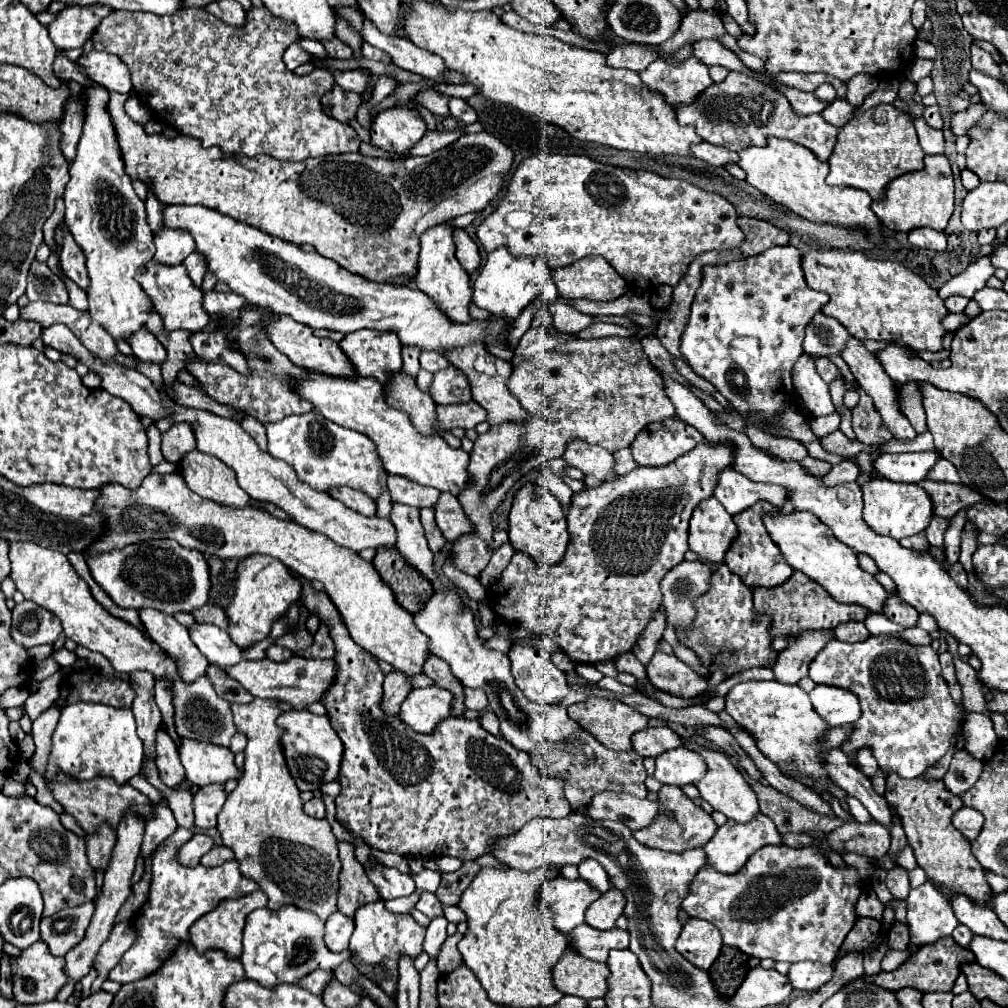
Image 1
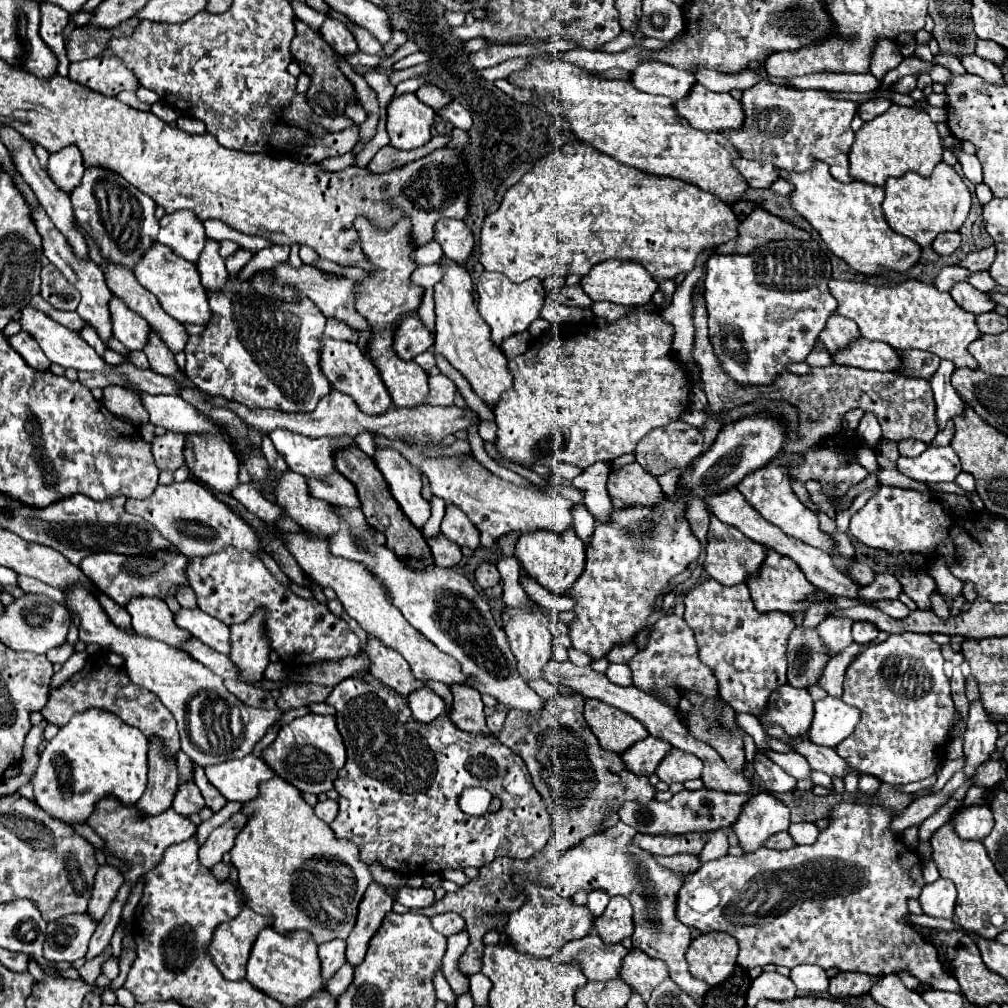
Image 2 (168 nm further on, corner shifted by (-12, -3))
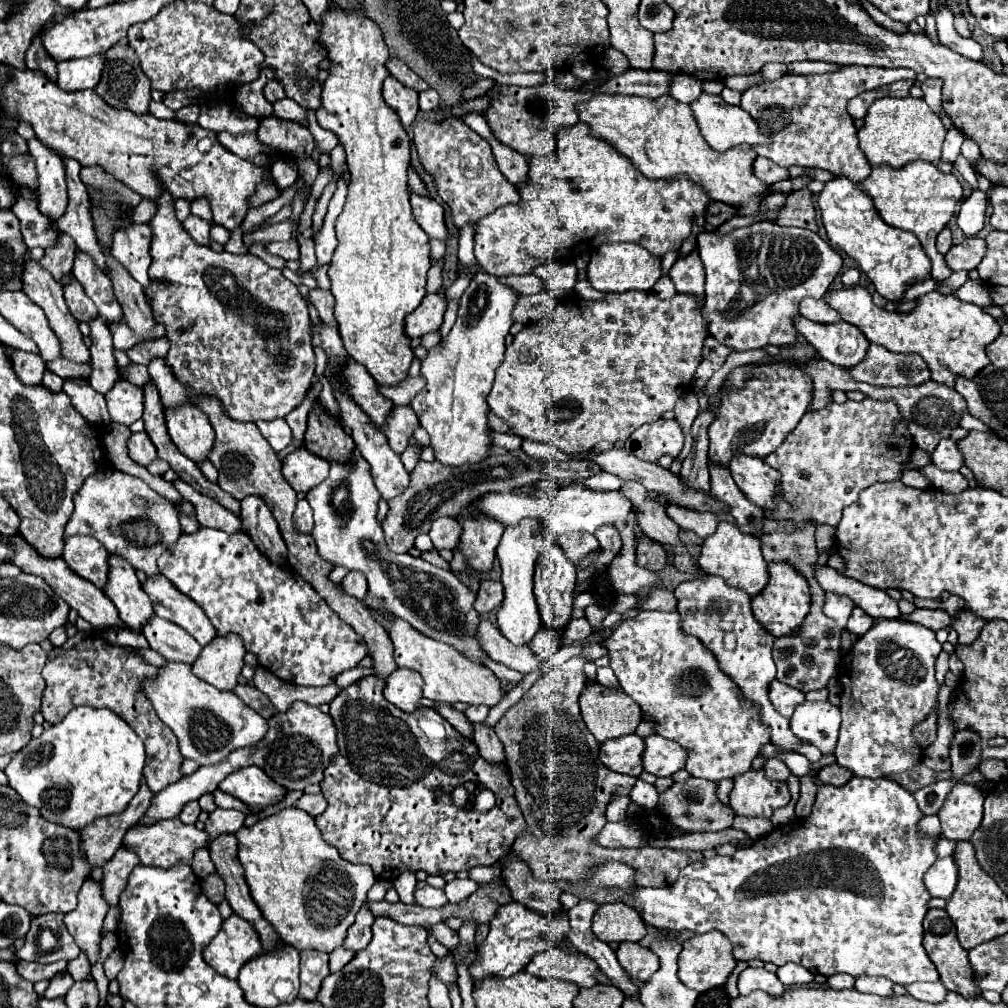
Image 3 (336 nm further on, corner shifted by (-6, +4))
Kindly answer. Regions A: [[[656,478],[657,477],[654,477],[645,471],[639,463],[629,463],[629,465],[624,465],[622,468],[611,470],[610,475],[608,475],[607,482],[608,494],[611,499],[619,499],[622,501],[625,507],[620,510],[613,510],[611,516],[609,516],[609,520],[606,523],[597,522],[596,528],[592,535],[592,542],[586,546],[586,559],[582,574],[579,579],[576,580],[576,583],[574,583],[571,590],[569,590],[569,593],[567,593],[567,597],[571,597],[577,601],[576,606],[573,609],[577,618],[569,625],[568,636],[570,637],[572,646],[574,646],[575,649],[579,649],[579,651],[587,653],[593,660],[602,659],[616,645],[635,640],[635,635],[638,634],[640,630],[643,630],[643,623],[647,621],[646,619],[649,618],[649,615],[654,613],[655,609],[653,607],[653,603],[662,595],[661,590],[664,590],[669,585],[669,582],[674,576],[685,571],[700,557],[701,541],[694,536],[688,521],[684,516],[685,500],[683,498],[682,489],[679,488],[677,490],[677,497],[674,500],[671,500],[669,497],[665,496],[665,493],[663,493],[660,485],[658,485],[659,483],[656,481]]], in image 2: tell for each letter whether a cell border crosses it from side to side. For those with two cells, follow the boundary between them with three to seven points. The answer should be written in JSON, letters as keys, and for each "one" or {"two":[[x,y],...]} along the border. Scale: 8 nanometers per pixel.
{"A":{"two":[[665,496],[656,508],[640,508],[637,505],[633,508],[631,506],[625,507]]}}

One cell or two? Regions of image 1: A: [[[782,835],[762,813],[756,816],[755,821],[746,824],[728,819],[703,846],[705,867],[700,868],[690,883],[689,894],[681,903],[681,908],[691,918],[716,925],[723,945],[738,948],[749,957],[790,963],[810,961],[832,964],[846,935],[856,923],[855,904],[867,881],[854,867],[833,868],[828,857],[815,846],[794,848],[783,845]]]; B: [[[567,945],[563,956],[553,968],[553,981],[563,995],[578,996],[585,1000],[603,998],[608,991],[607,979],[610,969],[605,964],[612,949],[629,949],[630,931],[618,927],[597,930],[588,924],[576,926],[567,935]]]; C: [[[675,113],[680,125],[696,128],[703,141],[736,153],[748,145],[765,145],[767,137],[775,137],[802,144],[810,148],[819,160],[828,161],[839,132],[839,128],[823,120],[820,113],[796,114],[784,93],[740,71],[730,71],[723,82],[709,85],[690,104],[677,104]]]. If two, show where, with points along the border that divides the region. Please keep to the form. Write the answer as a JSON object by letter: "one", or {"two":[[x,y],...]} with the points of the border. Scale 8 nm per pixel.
{"A":{"two":[[783,845],[765,844],[761,846],[734,873],[725,874],[711,866],[705,867]]},"B":{"two":[[568,941],[585,958],[591,958],[604,963]]},"C":"one"}

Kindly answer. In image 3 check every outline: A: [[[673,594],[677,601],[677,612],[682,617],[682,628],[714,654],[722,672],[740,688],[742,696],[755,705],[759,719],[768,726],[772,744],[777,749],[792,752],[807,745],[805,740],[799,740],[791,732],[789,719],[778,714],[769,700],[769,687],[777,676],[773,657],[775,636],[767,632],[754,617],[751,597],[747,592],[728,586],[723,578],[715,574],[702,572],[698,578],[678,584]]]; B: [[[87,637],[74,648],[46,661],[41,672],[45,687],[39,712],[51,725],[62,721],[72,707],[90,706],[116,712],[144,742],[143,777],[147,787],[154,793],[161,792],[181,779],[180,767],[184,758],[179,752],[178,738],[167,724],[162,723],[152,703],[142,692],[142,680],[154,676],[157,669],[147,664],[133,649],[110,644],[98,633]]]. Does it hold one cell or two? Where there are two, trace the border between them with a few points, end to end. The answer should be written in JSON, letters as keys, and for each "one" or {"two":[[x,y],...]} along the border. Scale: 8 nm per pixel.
{"A":"one","B":"one"}

